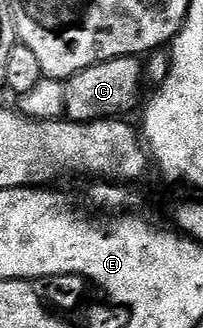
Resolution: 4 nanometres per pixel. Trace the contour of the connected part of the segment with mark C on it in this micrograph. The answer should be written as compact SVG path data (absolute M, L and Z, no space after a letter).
M121 57L108 59L104 63L96 63L96 67L88 67L76 75L72 75L64 83L66 90L65 116L71 121L104 121L118 119L129 109L138 105L138 84L144 81L144 65L139 58Z

